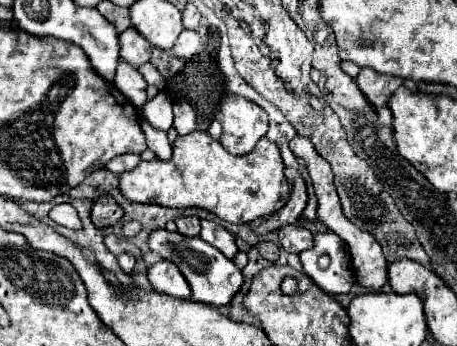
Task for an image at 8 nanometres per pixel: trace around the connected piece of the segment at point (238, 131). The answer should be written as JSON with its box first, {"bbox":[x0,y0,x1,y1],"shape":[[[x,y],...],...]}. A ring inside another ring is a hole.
{"bbox":[216,94,268,154],"shape":[[[236,94],[224,96],[216,118],[222,124],[220,142],[230,154],[248,154],[268,130],[268,114]]]}

